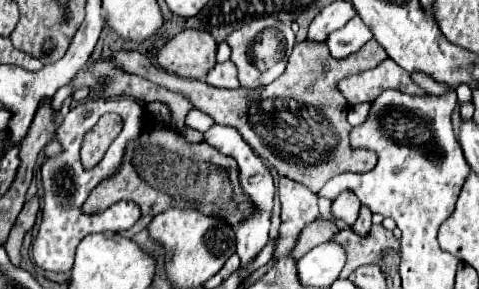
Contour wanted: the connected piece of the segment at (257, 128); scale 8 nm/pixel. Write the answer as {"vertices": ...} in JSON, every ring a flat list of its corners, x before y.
{"vertices":[[375,39,367,41,361,51,341,61,327,55,325,43,297,43,287,71,275,83,255,89,217,89,203,81,183,79,153,67,151,61,137,51,111,51,109,57,125,73,145,77,171,91,183,91,183,95,187,95,197,109,213,117,215,123,235,127,247,145,251,145,251,149,263,161,277,169,281,177,297,181,313,193,317,193,331,177,339,173,367,173,377,163,375,151,351,147,351,125,347,121,349,103,339,91,335,91,335,79,373,69,387,59,387,53,383,47,379,47,379,43,375,43]]}

